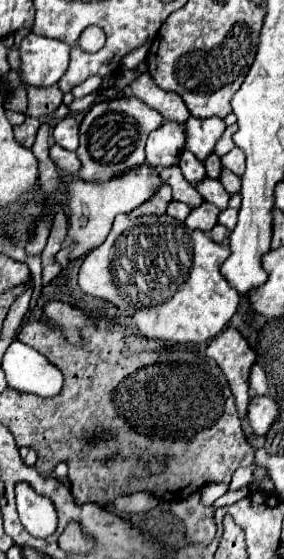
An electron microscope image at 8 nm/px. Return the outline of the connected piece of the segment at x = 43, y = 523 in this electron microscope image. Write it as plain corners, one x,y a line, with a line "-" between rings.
16,484
16,504
22,526
34,538
48,538
52,532
56,532
58,514
48,496
32,492
30,484

